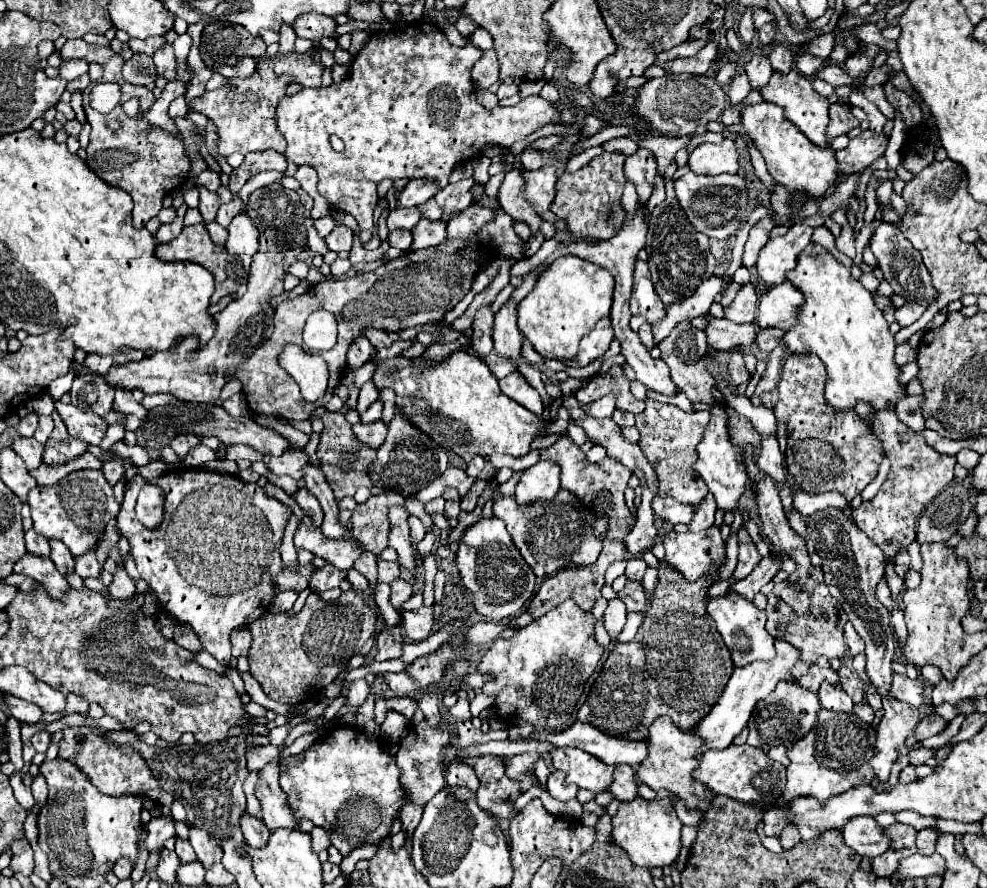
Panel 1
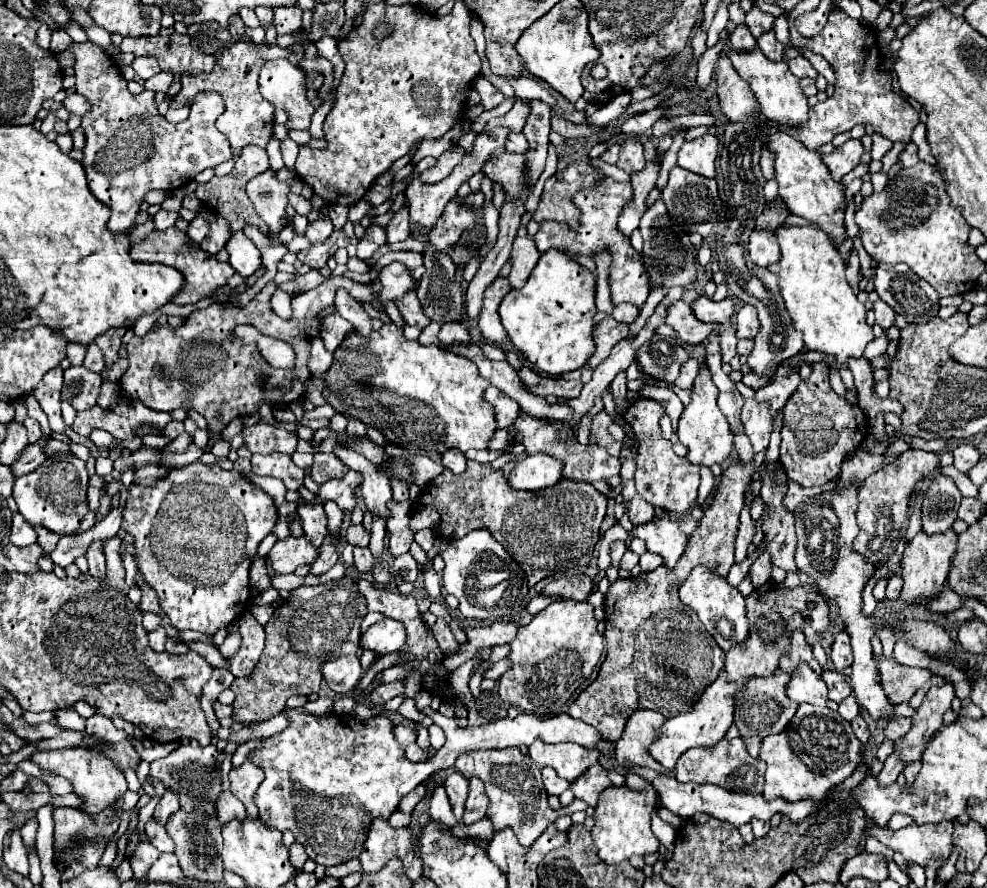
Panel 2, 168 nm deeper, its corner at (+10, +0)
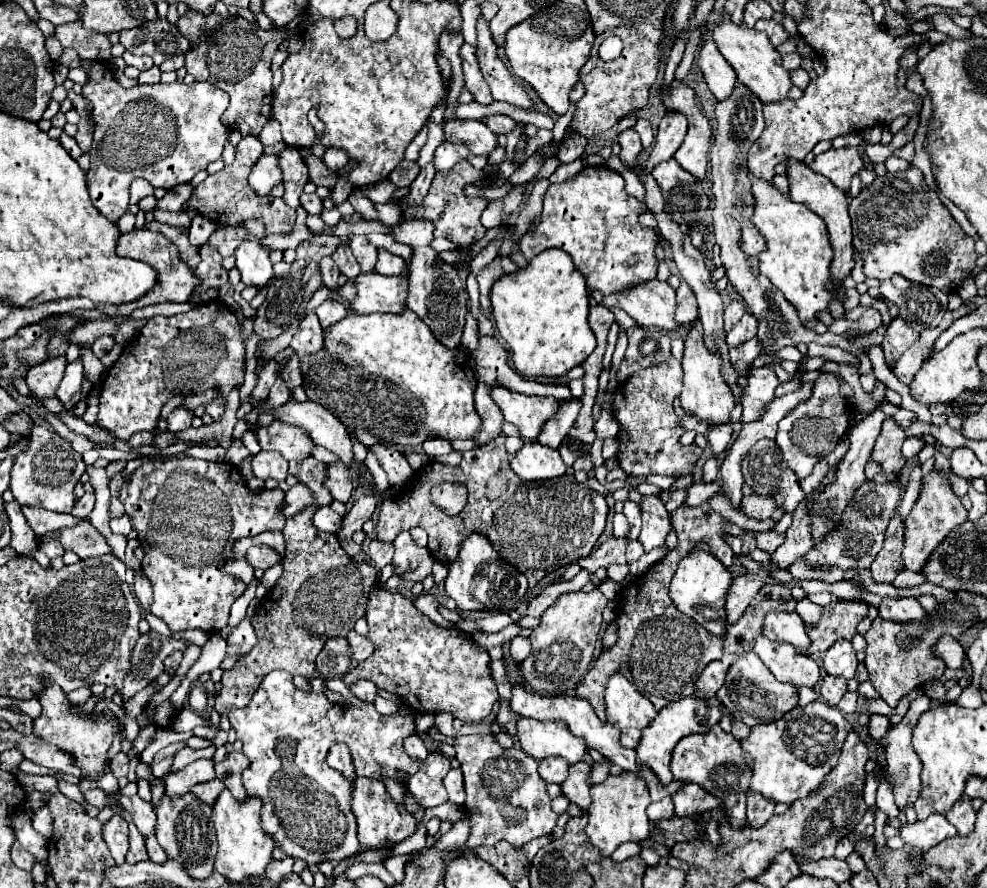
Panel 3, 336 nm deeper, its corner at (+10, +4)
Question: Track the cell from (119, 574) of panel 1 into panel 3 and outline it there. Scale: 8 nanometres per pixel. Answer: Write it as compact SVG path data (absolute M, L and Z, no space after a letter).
M82 521L76 527L60 529L58 531L58 541L62 543L64 549L74 551L80 559L100 557L100 555L112 553L104 535L90 521Z

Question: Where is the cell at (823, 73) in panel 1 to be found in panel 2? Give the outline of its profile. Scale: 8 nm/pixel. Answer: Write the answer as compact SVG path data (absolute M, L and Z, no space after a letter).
M796 57L796 59L790 59L788 61L790 65L790 71L796 75L796 77L810 77L810 79L818 79L818 73L816 69L812 67L812 63L804 57Z

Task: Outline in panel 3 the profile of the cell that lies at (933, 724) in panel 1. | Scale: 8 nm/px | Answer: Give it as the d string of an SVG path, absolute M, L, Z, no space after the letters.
M872 715L870 721L868 721L868 735L870 735L874 741L878 741L878 739L886 733L888 725L890 725L890 721L888 721L884 715Z

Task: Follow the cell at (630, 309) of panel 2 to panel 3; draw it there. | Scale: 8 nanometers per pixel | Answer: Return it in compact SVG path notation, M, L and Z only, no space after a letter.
M650 279L626 291L606 295L602 299L602 305L616 305L624 309L642 327L658 327L672 331L678 327L678 323L674 323L674 295L676 291L668 283L660 279Z

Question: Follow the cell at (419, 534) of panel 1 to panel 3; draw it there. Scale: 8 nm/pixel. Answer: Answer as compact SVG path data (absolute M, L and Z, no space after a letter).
M402 531L402 533L394 539L394 547L396 547L396 553L394 553L392 565L396 567L396 569L394 569L394 575L396 575L396 577L400 577L400 579L404 579L404 581L416 583L416 581L426 579L426 577L432 573L434 557L428 553L426 547L418 547L418 545L412 541L412 537L410 537L408 531Z

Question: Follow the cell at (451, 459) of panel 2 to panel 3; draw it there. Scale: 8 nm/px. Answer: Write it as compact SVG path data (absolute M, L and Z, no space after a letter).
M438 437L438 439L428 439L426 443L422 443L422 449L424 449L424 453L426 453L426 455L432 455L432 457L446 455L446 453L450 453L450 451L452 451L450 443L448 443L448 441L444 441L442 437Z

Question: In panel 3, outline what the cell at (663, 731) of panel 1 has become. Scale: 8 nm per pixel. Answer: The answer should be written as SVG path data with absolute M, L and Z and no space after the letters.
M614 673L604 691L606 699L606 719L620 727L620 743L628 749L638 745L642 729L658 715L654 705L634 689L634 685L622 675Z

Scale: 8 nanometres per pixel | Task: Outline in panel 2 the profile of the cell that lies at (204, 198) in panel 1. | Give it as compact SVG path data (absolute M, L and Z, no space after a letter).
M196 213L196 217L190 221L190 225L188 225L188 235L190 235L190 239L194 241L194 243L202 243L202 239L206 237L206 233L208 233L208 227L210 227L210 223L200 215L200 213Z

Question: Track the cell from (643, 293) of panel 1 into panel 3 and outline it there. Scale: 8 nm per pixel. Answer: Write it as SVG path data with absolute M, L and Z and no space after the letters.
M586 167L580 175L548 187L544 195L544 209L542 209L540 221L530 225L530 229L520 237L520 243L518 243L520 253L530 261L544 249L560 247L574 259L576 269L586 279L588 291L598 291L602 295L624 291L626 287L632 287L656 277L658 261L656 261L654 249L656 249L658 235L650 227L640 225L638 217L642 211L646 211L646 205L626 193L624 179L620 173L608 167Z

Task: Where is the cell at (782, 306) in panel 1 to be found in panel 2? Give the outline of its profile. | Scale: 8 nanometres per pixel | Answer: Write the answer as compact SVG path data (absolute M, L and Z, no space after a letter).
M742 305L742 309L738 311L736 315L736 337L742 339L742 337L756 337L758 335L758 329L760 329L760 321L758 321L758 311L756 307L752 305Z

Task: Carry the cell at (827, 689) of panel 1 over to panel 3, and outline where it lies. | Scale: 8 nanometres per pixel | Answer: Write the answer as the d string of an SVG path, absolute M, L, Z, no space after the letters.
M756 635L754 651L762 659L762 663L774 673L774 677L782 679L782 683L790 683L796 687L814 687L820 679L820 667L812 657L798 655L794 645L774 643L764 635Z

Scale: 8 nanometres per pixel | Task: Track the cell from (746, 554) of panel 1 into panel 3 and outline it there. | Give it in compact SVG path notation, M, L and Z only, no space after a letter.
M752 493L742 499L742 509L754 519L768 519L776 511L776 503L774 503L774 497Z

